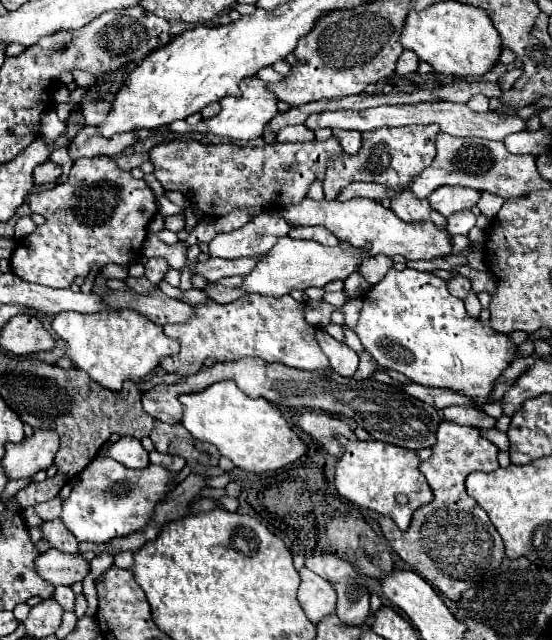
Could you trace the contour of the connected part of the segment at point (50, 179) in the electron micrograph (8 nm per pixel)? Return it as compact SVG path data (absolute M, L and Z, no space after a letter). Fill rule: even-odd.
M45 161L33 171L33 181L37 187L41 187L45 183L55 183L59 179L59 175L61 175L61 167L53 161Z

